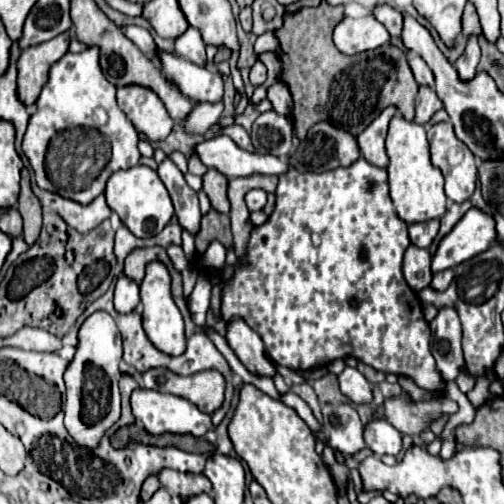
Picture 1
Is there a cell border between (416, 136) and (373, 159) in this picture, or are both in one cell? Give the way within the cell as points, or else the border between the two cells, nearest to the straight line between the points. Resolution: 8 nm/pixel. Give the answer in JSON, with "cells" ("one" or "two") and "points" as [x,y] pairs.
{"cells":"two","points":[[387,168],[387,166],[389,165],[389,157],[385,146],[385,140],[387,137],[387,132],[392,117],[394,117],[394,115],[399,114]]}

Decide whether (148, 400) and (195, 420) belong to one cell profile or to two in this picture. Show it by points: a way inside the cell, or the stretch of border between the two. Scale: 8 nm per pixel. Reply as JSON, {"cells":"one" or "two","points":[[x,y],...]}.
{"cells":"one","points":[[169,416]]}

